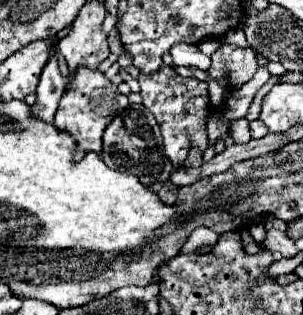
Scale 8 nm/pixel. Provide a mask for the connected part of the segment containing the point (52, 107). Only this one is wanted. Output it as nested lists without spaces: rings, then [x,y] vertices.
[[[52,51],[50,61],[46,63],[42,75],[40,75],[40,83],[38,83],[38,91],[36,91],[36,103],[32,105],[32,113],[36,117],[42,117],[44,121],[54,119],[54,113],[58,109],[58,101],[66,89],[68,79],[60,75],[58,71],[58,61],[56,61],[56,51]]]

